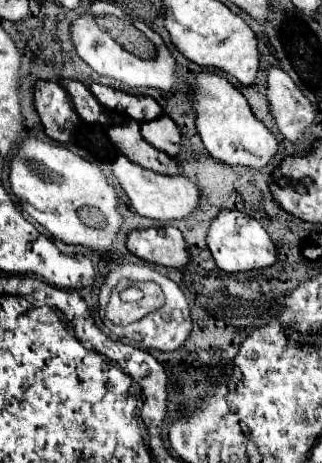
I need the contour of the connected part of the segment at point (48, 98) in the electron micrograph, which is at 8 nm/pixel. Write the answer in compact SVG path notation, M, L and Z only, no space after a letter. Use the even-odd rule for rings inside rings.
M57 81L37 83L35 109L51 139L59 143L71 141L73 131L79 125L79 115L75 113L67 91Z

